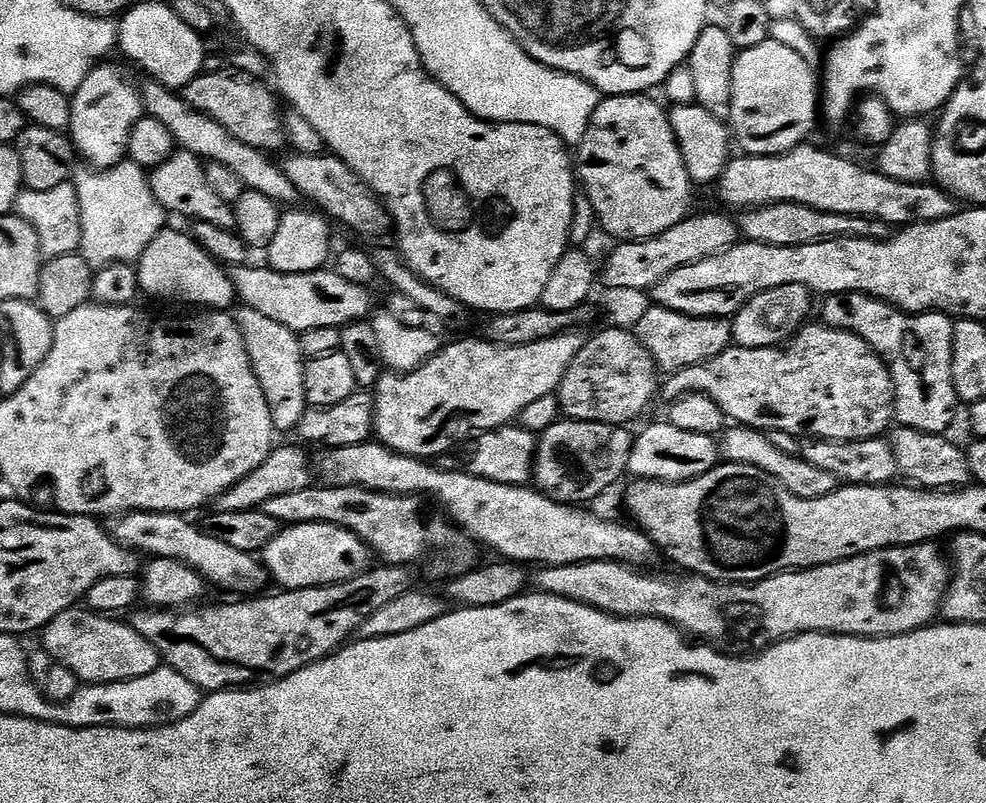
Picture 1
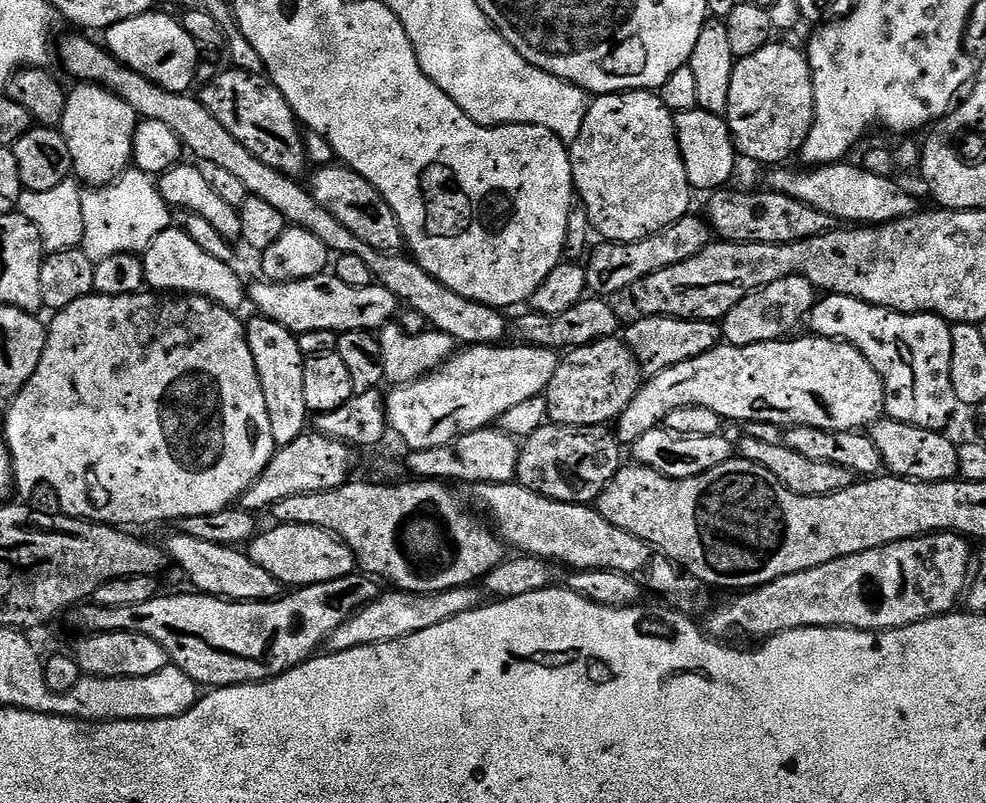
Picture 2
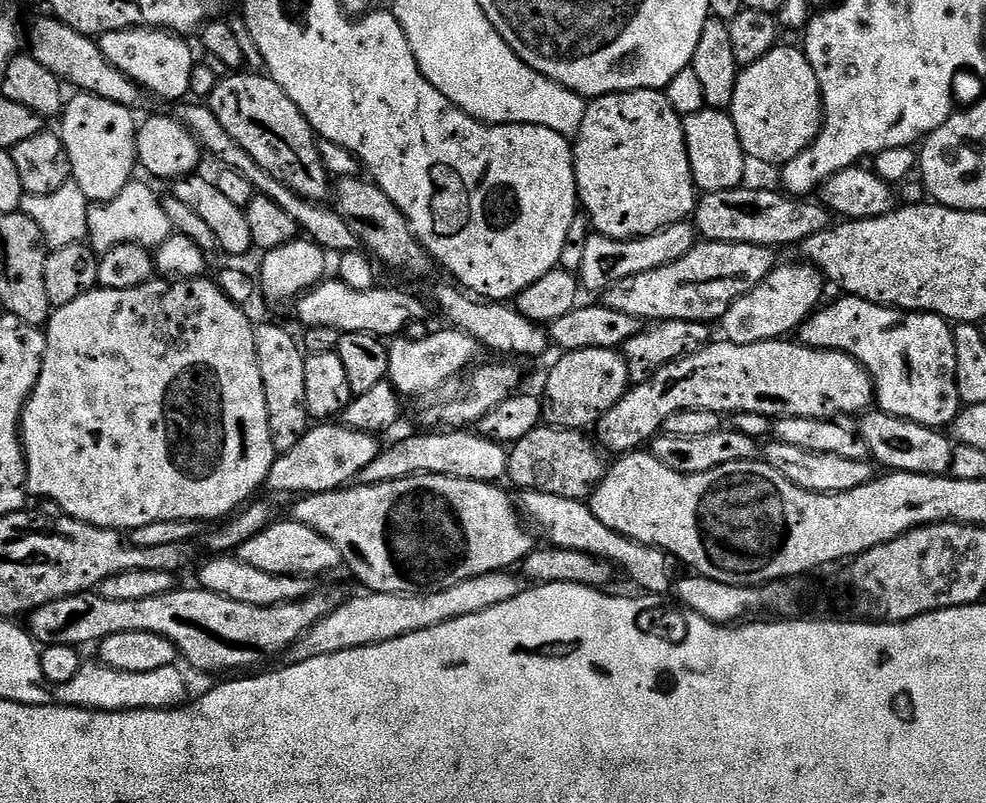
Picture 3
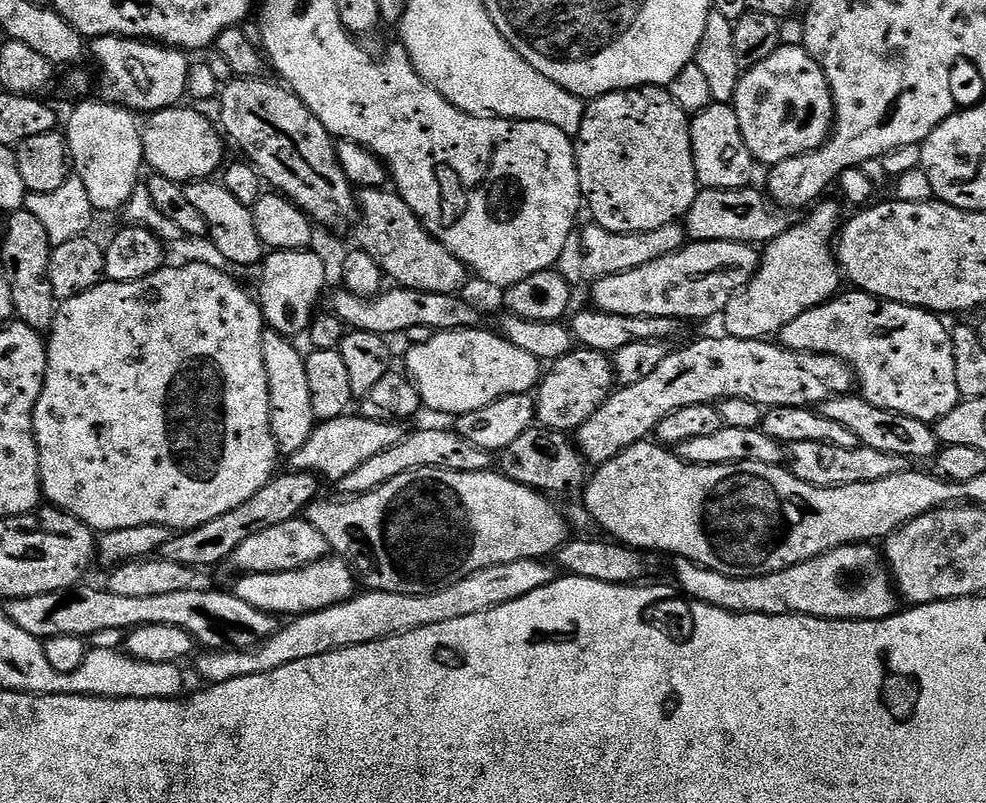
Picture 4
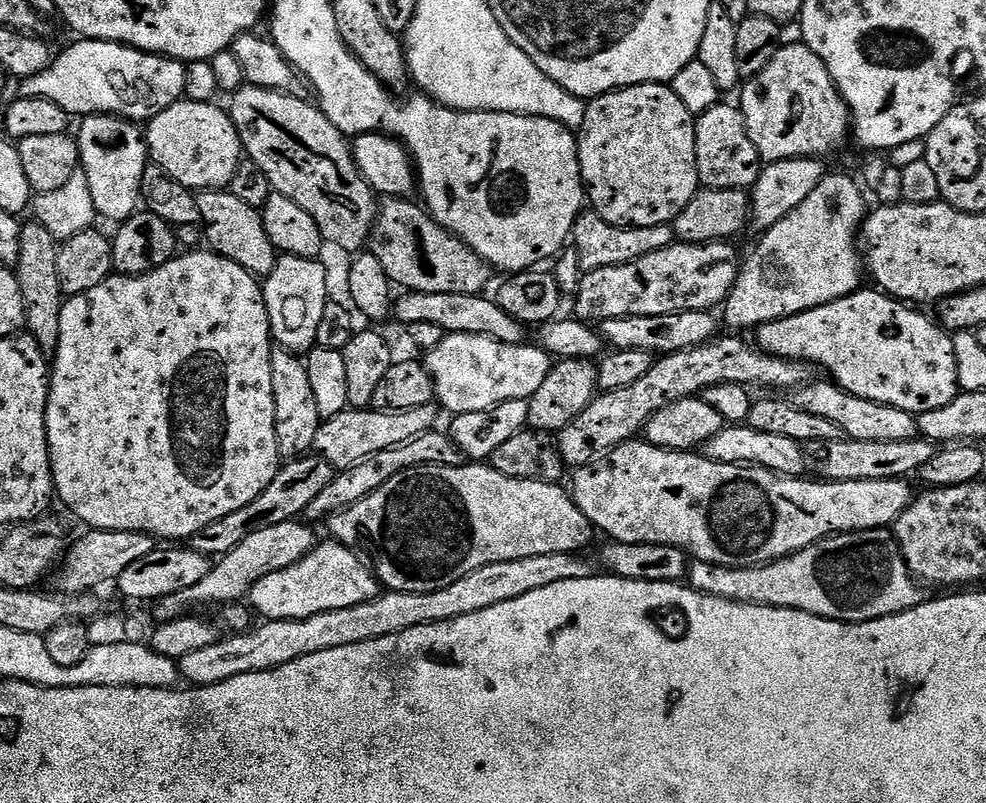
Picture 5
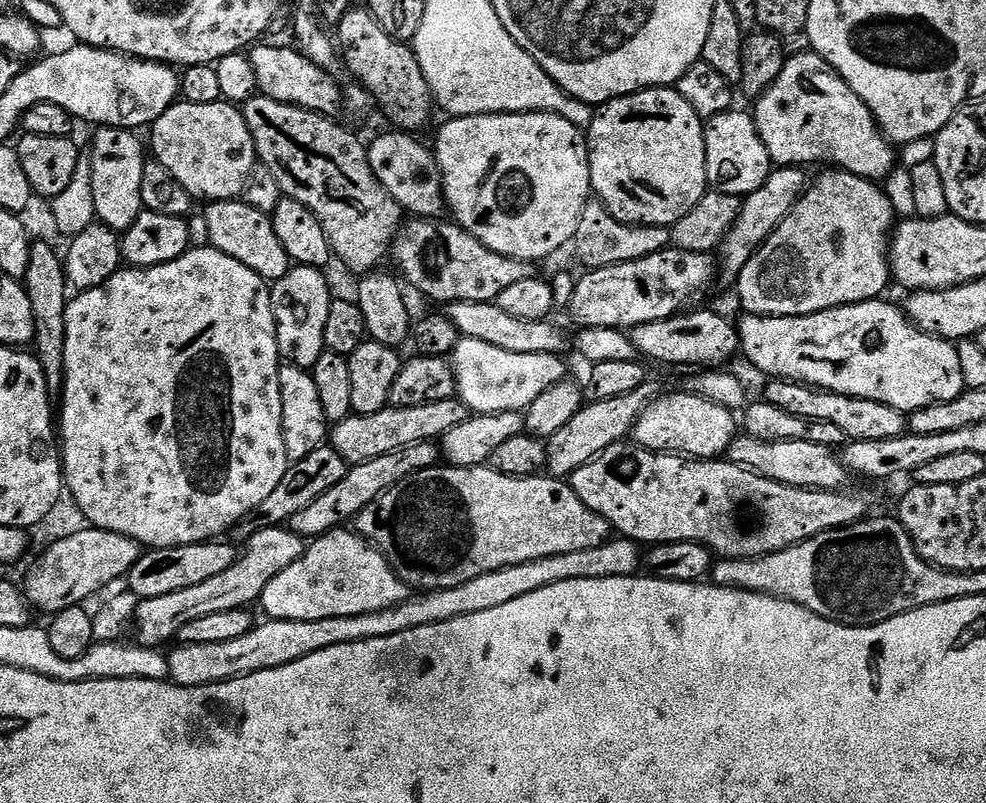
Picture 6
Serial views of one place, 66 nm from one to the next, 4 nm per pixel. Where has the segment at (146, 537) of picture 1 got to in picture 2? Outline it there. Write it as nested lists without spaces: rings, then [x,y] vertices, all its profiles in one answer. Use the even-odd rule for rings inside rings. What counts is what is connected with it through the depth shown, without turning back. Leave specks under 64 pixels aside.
[[[173,531],[166,543],[168,559],[192,579],[191,587],[206,596],[223,597],[226,600],[274,600],[281,595],[282,586],[262,566],[249,558],[247,551],[236,546],[225,546],[214,542],[202,542],[190,538],[190,534]]]

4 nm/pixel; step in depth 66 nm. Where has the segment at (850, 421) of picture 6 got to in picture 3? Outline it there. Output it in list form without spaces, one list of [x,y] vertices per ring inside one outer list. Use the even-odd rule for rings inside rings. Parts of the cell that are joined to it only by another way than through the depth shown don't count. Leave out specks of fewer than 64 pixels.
[[[879,410],[865,411],[859,420],[860,437],[866,442],[871,459],[877,465],[885,464],[888,467],[885,469],[892,472],[921,472],[924,477],[943,476],[948,472],[954,444],[943,431],[927,428]]]

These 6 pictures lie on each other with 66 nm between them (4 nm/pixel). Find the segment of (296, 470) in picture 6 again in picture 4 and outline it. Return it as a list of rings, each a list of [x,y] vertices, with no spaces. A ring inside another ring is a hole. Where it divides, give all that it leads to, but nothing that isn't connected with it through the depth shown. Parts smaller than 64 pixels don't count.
[[[288,470],[285,476],[281,474],[273,475],[254,498],[246,498],[242,506],[234,510],[226,510],[226,514],[218,514],[218,518],[210,518],[197,528],[177,531],[162,546],[158,553],[159,559],[178,562],[180,566],[186,566],[193,570],[208,568],[211,564],[220,564],[231,561],[234,550],[246,542],[246,538],[254,538],[254,534],[262,530],[270,530],[270,526],[282,526],[282,522],[297,519],[302,510],[307,509],[313,500],[321,495],[321,481],[312,474],[297,474],[295,471]]]

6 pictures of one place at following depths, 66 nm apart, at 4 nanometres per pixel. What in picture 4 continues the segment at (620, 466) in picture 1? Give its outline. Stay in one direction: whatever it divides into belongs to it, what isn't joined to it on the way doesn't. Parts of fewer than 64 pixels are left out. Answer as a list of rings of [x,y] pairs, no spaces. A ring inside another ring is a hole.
[[[533,426],[530,430],[526,430],[526,434],[521,434],[516,441],[510,442],[510,446],[506,446],[503,452],[499,453],[498,471],[506,478],[510,478],[515,484],[535,488],[541,494],[557,492],[560,496],[566,495],[567,492],[579,493],[590,475],[590,468],[584,456],[565,433],[550,432],[547,428],[539,426]]]

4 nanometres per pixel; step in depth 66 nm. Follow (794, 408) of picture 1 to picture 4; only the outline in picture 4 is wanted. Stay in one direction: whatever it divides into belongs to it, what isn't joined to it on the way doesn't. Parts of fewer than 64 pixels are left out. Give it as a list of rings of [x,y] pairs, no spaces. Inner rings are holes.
[[[727,334],[721,337],[721,340],[715,340],[708,336],[705,340],[694,341],[689,348],[669,351],[654,374],[634,386],[617,387],[574,433],[574,443],[585,461],[599,466],[610,462],[610,458],[618,458],[622,450],[645,443],[666,414],[674,414],[674,410],[682,410],[686,406],[746,399],[759,404],[764,410],[807,408],[853,391],[852,369],[833,356],[795,352],[768,340],[743,340]]]

